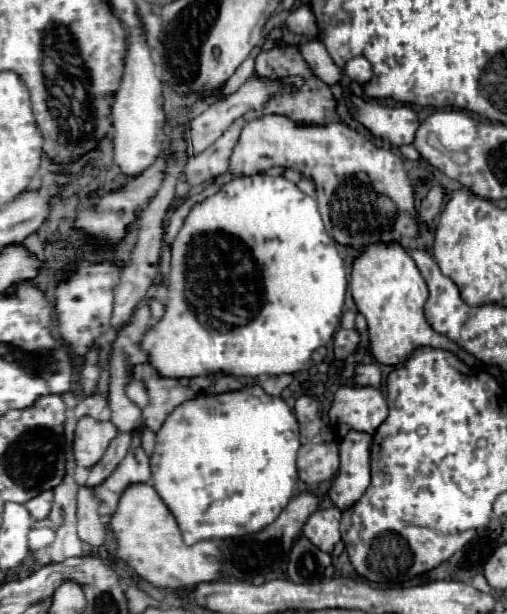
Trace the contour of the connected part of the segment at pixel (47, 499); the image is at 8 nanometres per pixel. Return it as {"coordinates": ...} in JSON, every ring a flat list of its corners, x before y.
{"coordinates":[[47,490,47,492,41,492,39,496,35,496,33,500,29,500,25,504,25,508,29,510,29,514,35,518,35,520,45,520,51,512,51,504,53,504,53,492]]}

